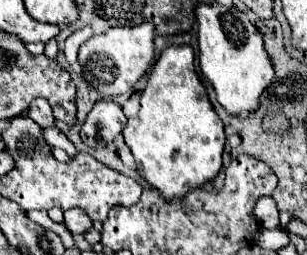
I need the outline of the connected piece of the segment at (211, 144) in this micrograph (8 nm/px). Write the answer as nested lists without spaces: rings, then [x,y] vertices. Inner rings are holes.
[[[189,45],[167,47],[161,53],[161,57],[155,61],[155,65],[149,73],[147,87],[141,93],[141,109],[139,109],[137,117],[131,117],[127,121],[127,127],[123,129],[123,137],[135,157],[137,173],[147,181],[149,187],[157,189],[165,201],[181,199],[189,191],[193,191],[217,177],[217,173],[223,167],[221,155],[223,155],[223,145],[225,145],[225,129],[223,129],[223,123],[217,117],[213,105],[209,103],[207,91],[195,71],[193,47],[189,47]]]

